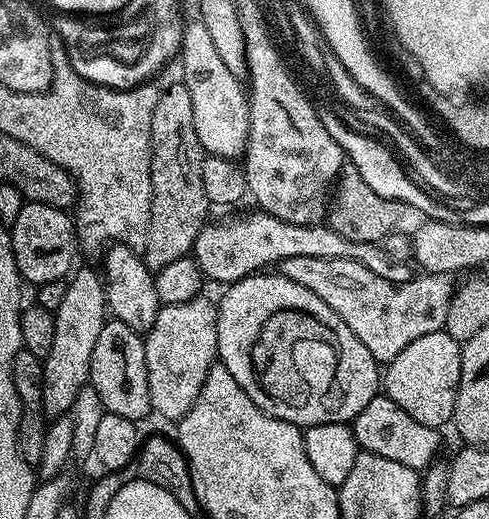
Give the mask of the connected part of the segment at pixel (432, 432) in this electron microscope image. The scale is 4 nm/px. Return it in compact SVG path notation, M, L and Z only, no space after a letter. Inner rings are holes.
M380 393L375 396L361 413L353 421L355 440L360 452L376 455L377 457L389 457L389 461L397 461L409 469L420 473L427 470L436 462L435 454L439 451L443 439L440 428L421 425L421 421L413 421L405 409L388 399L386 394Z

